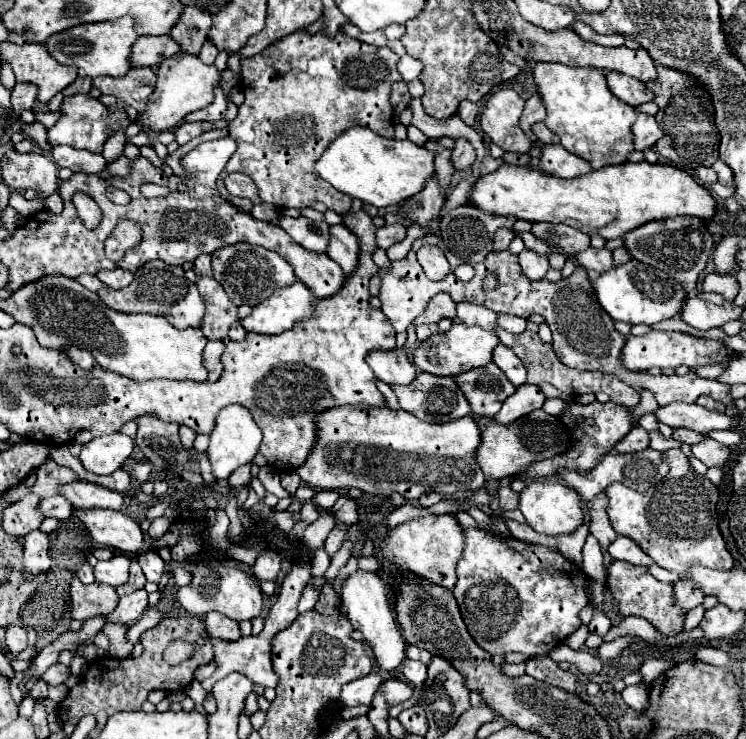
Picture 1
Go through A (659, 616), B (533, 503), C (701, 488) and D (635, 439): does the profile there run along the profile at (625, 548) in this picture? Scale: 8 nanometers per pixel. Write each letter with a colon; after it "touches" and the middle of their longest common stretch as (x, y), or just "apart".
A: touches (631, 563)
B: apart
C: touches (638, 545)
D: apart

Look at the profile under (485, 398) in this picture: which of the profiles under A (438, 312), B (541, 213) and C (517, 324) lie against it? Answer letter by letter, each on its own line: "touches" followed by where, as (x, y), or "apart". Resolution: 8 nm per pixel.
A: apart
B: apart
C: apart

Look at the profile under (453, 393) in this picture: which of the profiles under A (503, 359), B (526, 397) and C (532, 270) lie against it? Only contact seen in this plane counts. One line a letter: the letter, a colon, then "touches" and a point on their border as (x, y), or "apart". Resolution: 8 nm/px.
A: apart
B: apart
C: apart

